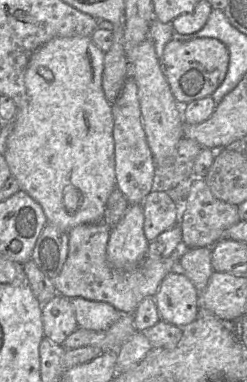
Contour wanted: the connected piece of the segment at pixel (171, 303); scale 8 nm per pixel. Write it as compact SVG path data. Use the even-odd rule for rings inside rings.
M179 269L169 272L154 296L162 321L178 327L189 327L198 313L198 291Z

